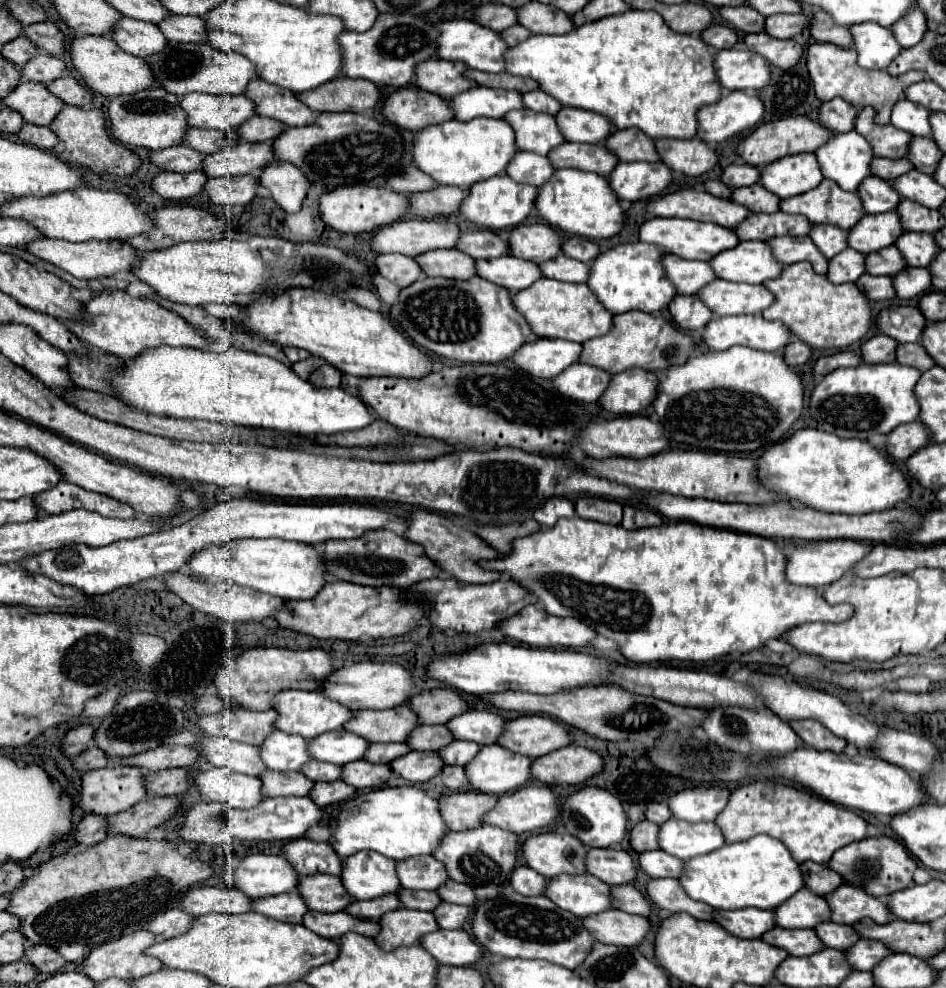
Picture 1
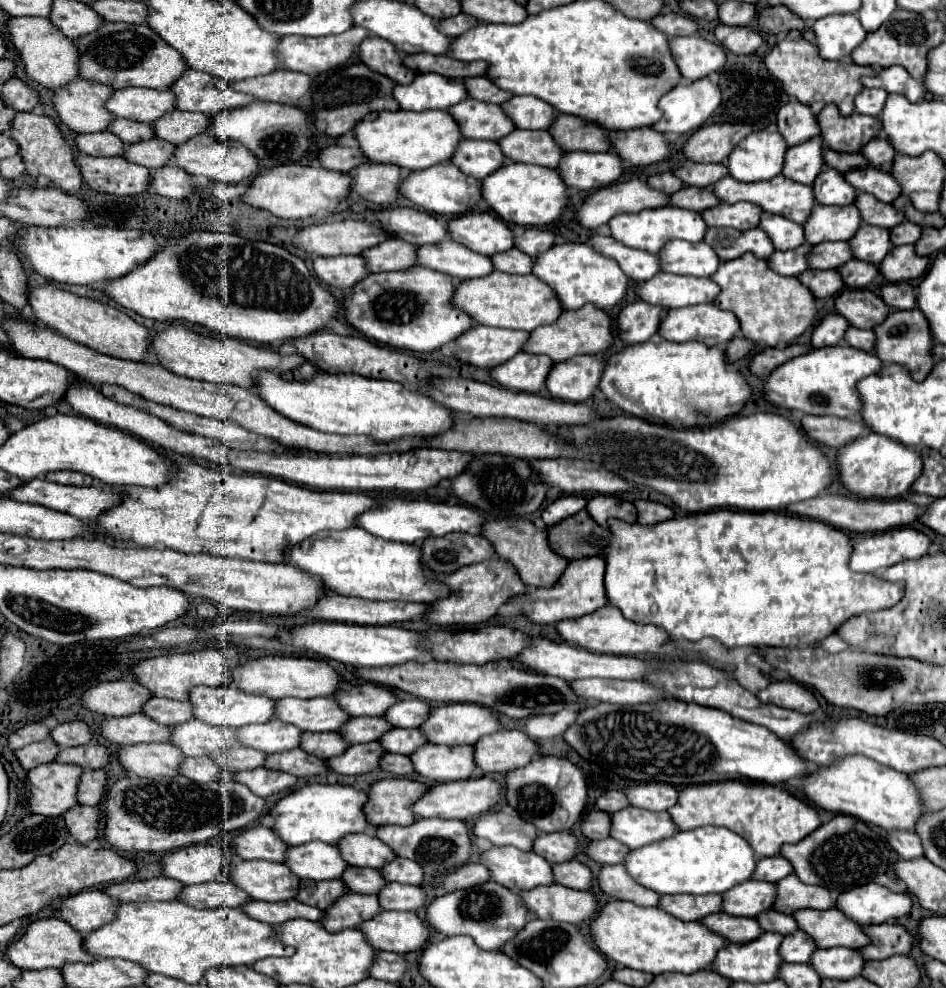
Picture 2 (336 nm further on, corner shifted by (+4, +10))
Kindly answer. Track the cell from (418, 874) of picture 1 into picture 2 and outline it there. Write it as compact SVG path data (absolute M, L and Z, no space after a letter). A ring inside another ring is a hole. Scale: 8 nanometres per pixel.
M363 832L357 836L345 836L337 844L341 858L349 866L369 866L369 868L381 868L389 860L395 858L391 848L377 840L373 834Z

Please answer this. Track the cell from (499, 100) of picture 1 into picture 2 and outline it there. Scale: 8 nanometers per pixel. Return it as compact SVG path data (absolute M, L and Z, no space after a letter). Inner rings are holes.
M417 74L415 80L407 86L395 84L393 96L403 110L447 110L449 106L465 100L467 92L465 92L465 86L461 80L449 80L449 78L437 76L437 74Z

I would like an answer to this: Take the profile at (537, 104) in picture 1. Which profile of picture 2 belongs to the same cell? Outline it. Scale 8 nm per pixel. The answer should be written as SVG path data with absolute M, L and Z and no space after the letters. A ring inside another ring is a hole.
M469 78L469 80L463 80L465 84L465 90L471 98L475 100L481 100L481 102L491 102L491 104L501 104L505 100L509 100L513 94L511 92L505 92L501 88L497 88L491 80L487 78Z

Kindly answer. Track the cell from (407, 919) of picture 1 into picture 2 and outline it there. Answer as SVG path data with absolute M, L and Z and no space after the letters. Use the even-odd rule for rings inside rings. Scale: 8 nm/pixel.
M345 892L345 896L335 900L333 906L329 906L329 910L325 910L323 920L319 920L319 922L323 924L325 930L339 932L345 928L357 928L357 924L373 918L379 912L381 912L381 908L379 908L377 896Z

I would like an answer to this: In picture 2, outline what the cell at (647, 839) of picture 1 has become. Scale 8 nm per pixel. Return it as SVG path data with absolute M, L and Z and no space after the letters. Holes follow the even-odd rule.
M589 810L583 816L581 822L581 832L585 838L589 840L601 840L609 836L609 814L601 812L601 810Z

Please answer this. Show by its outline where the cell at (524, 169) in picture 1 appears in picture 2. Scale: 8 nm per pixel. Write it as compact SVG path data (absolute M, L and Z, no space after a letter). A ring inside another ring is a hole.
M461 140L449 162L455 164L463 174L483 180L505 164L505 156L497 142Z

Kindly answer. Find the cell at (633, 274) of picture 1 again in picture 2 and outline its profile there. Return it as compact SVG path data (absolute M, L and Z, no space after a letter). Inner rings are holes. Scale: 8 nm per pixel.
M565 242L561 246L551 246L539 254L533 262L533 276L553 288L563 310L575 310L591 302L595 308L613 308L627 292L627 276L617 268L615 260L605 260L597 256L589 244Z

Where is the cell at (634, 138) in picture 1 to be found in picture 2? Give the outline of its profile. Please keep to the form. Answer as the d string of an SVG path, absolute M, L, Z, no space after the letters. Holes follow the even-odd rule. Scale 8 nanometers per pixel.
M557 114L547 132L565 152L609 152L609 140L605 140L605 130L577 116Z

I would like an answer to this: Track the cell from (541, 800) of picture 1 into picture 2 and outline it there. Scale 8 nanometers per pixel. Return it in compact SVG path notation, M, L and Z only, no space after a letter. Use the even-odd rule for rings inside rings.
M469 778L457 782L443 782L431 786L417 802L411 804L411 812L417 818L457 818L457 820L475 820L481 814L487 814L501 800L501 784L491 778Z

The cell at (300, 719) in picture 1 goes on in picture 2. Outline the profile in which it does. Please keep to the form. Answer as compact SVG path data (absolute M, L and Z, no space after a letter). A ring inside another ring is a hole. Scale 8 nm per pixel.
M195 686L189 690L189 704L193 706L193 718L213 724L213 726L225 726L225 728L237 728L245 724L255 724L255 722L265 722L273 718L273 700L257 694L245 694L235 688L227 686Z

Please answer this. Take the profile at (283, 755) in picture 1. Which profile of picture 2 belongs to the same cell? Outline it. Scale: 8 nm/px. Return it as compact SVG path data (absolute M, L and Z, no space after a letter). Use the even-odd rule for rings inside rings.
M191 718L171 728L169 744L177 746L185 756L211 756L217 750L231 748L235 740L227 728L213 728Z

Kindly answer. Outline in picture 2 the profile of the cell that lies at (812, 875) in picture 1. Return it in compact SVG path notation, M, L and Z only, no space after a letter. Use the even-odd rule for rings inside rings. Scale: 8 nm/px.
M771 856L771 858L759 858L755 872L753 872L753 880L781 880L783 876L793 874L793 866L789 862L785 862L783 856Z

